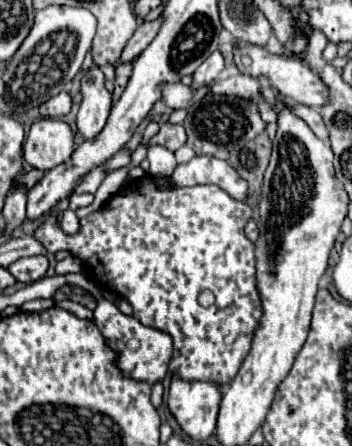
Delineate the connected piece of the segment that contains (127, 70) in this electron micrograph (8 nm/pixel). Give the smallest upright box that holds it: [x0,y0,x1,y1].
[114,63,132,101]

